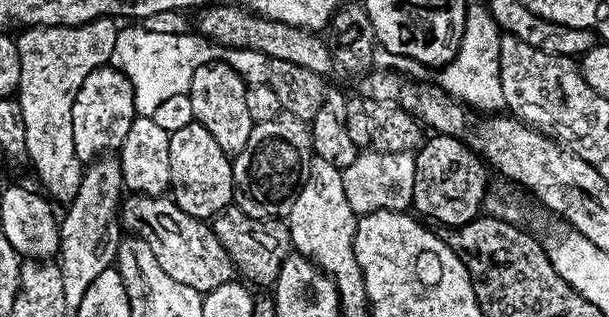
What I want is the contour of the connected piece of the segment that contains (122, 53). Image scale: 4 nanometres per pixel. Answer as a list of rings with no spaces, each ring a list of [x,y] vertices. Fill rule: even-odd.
[[[122,27],[115,38],[112,67],[120,68],[121,73],[131,82],[133,105],[138,116],[152,116],[159,102],[172,98],[174,94],[188,92],[195,70],[204,64],[226,64],[245,79],[246,85],[267,84],[269,82],[270,59],[259,50],[228,48],[206,40],[200,34],[157,34],[143,27]]]

